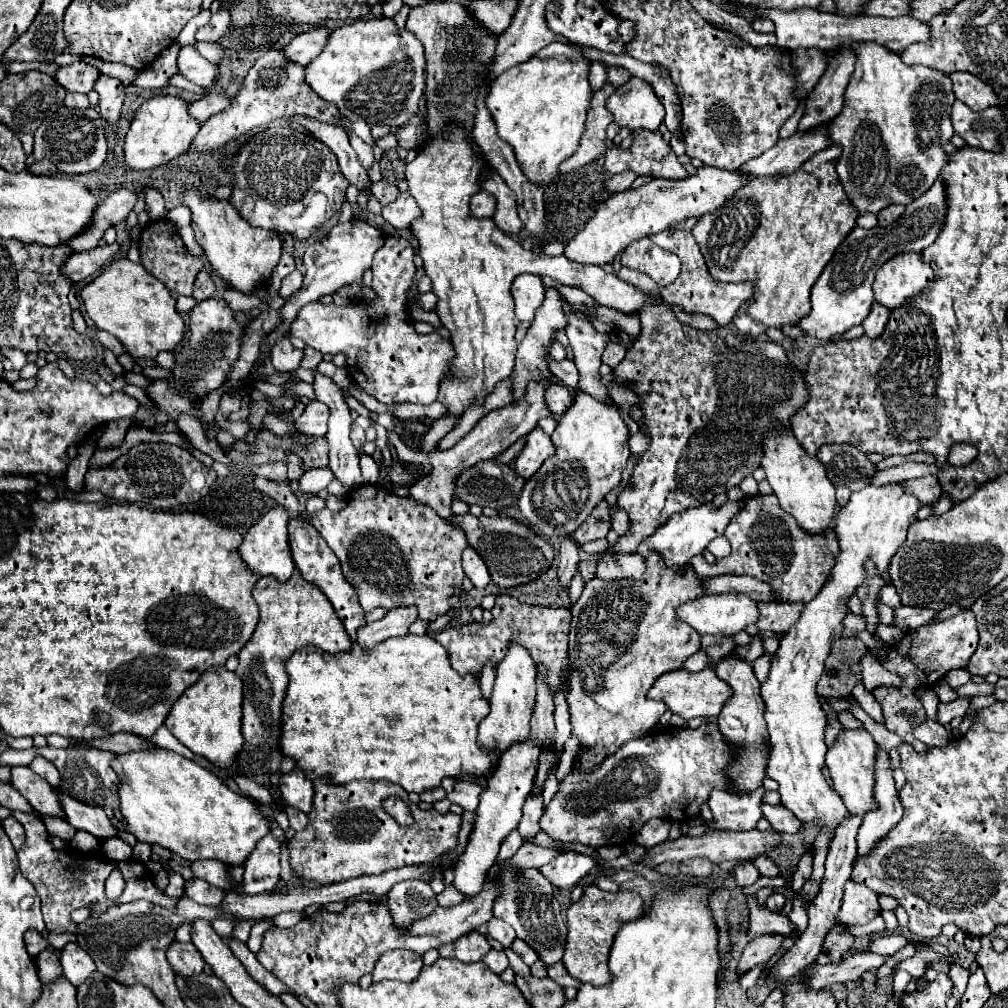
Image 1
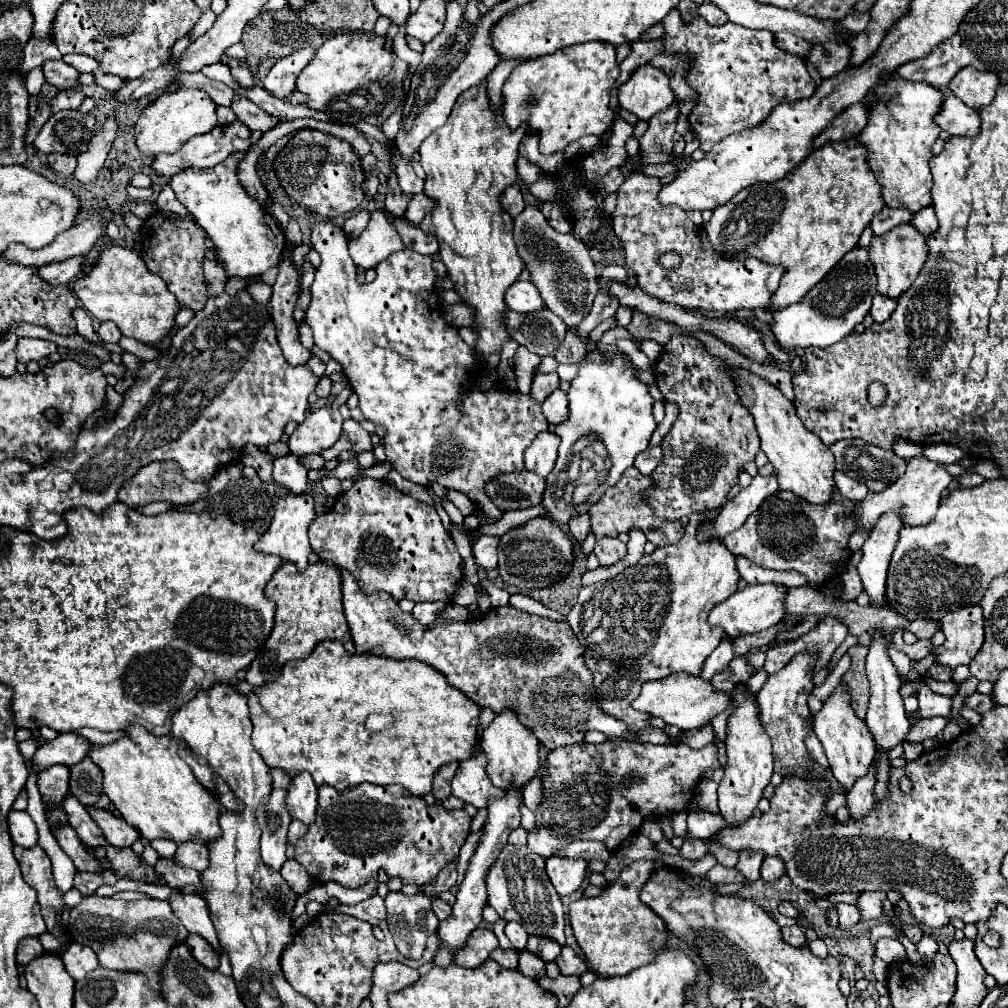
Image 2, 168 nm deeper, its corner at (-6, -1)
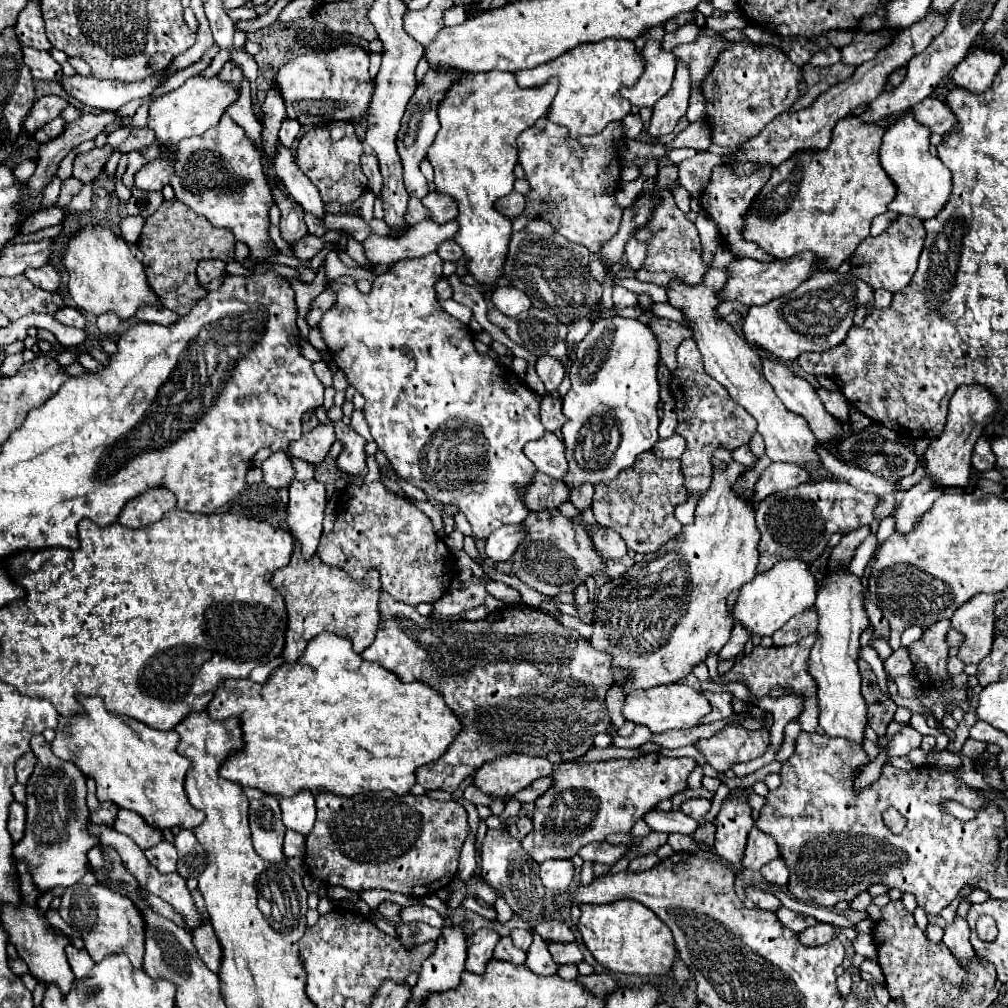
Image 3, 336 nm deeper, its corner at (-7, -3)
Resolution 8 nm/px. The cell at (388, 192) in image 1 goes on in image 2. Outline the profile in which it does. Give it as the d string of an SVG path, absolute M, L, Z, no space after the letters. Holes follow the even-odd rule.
M389 193L389 195L385 197L385 207L387 207L387 211L393 213L395 217L403 217L405 211L407 211L409 201L411 201L411 195L405 195L405 193L393 195L393 193Z

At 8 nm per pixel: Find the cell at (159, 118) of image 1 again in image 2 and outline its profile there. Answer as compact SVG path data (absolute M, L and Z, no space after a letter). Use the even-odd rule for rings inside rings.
M179 89L175 93L163 93L151 101L139 115L135 137L141 153L155 157L157 153L175 153L195 135L209 133L217 125L215 101L201 89Z

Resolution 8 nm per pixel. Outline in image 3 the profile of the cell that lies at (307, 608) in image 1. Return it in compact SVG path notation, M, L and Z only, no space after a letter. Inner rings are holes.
M296 545L290 563L272 575L272 587L286 601L288 627L286 627L286 643L282 651L286 663L292 663L298 657L302 657L308 641L322 631L330 631L350 639L354 643L356 653L362 653L374 641L380 621L378 615L380 577L374 571L366 575L366 581L362 585L352 577L348 577L342 569L322 563L316 555L308 561L302 559L300 547Z

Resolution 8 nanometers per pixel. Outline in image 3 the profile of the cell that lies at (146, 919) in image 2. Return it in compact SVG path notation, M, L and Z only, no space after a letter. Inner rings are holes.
M100 883L88 887L88 885L72 885L68 887L64 893L62 893L62 903L60 903L60 917L82 937L84 941L84 947L86 951L90 953L90 957L100 963L104 957L108 955L114 955L114 953L124 953L134 967L140 967L142 969L142 955L144 955L144 935L142 931L146 931L144 923L142 923L142 915L138 915L138 907L134 907L134 903L128 899L128 897L122 897L122 895L116 895L116 893L110 893L106 887L102 887Z

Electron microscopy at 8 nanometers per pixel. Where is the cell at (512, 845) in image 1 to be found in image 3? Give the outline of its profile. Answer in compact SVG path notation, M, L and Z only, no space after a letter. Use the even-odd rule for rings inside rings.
M522 817L522 819L518 819L516 823L512 823L510 827L508 827L508 833L514 837L514 839L522 839L522 837L526 837L528 833L532 831L532 819L530 817Z

